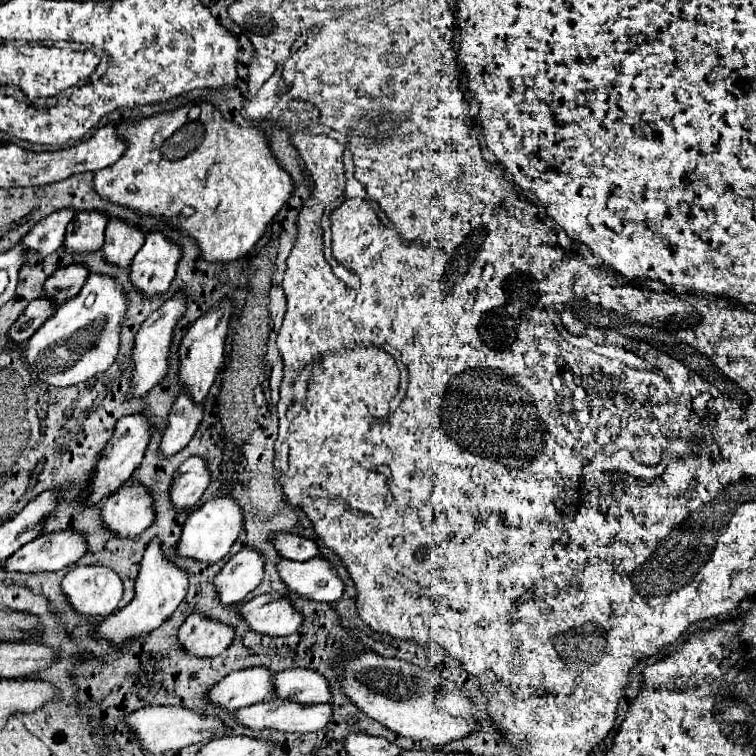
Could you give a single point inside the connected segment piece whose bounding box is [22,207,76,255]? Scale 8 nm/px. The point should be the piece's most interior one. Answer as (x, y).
(47, 235)

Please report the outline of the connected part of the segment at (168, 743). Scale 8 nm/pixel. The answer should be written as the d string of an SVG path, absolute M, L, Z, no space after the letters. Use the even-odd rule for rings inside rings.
M160 705L160 707L144 707L138 709L130 719L126 719L128 727L136 733L136 739L140 745L150 753L164 753L164 751L178 751L182 747L200 743L202 739L222 737L226 735L226 725L216 715L206 715L190 707L172 707L172 705Z

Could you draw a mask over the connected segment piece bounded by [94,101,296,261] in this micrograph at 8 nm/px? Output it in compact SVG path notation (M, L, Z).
M202 101L198 125L188 125L186 105L182 105L174 111L162 111L154 117L124 121L118 125L118 133L128 141L128 149L114 165L96 173L94 189L104 199L138 209L140 213L178 217L184 207L192 207L196 213L184 217L184 227L186 233L196 239L206 261L234 261L250 253L256 241L266 233L274 215L296 189L292 175L272 153L268 135L258 127L236 125L208 101Z

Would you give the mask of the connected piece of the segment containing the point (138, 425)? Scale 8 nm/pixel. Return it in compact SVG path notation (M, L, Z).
M146 413L126 415L126 417L122 417L116 423L116 431L114 431L112 439L108 441L108 445L106 445L106 449L104 449L100 461L98 461L96 475L92 479L90 497L88 497L90 503L98 503L102 497L114 493L118 487L122 487L130 479L132 471L144 459L144 453L146 453L148 443L150 443L150 437L152 437L152 431L154 431L154 423L152 423L152 419Z

